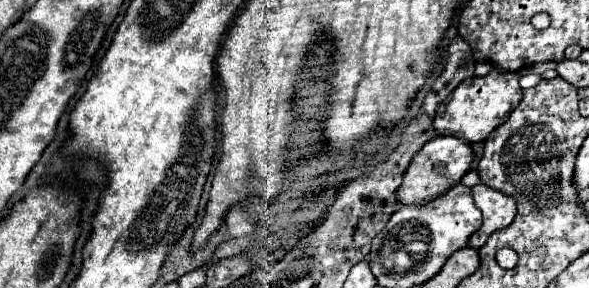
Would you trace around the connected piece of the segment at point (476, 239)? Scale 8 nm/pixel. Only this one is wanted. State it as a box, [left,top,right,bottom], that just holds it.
[468,183,516,249]

